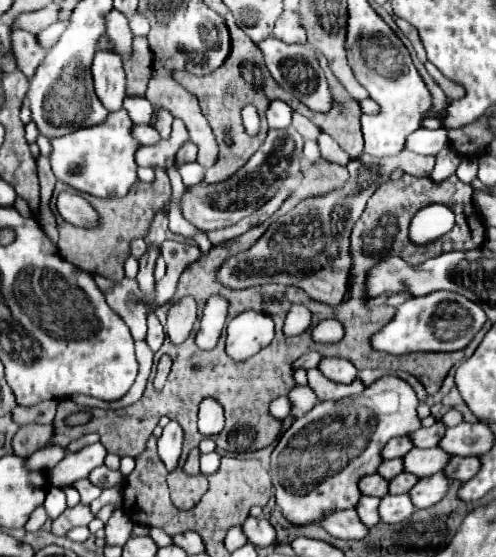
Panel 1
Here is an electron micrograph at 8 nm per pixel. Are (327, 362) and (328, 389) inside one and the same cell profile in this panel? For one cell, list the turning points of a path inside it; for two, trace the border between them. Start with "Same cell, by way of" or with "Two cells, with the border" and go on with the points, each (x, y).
Two cells, with the border (317, 368), (330, 381), (335, 381), (336, 383), (350, 384), (354, 382), (354, 379), (357, 378)

